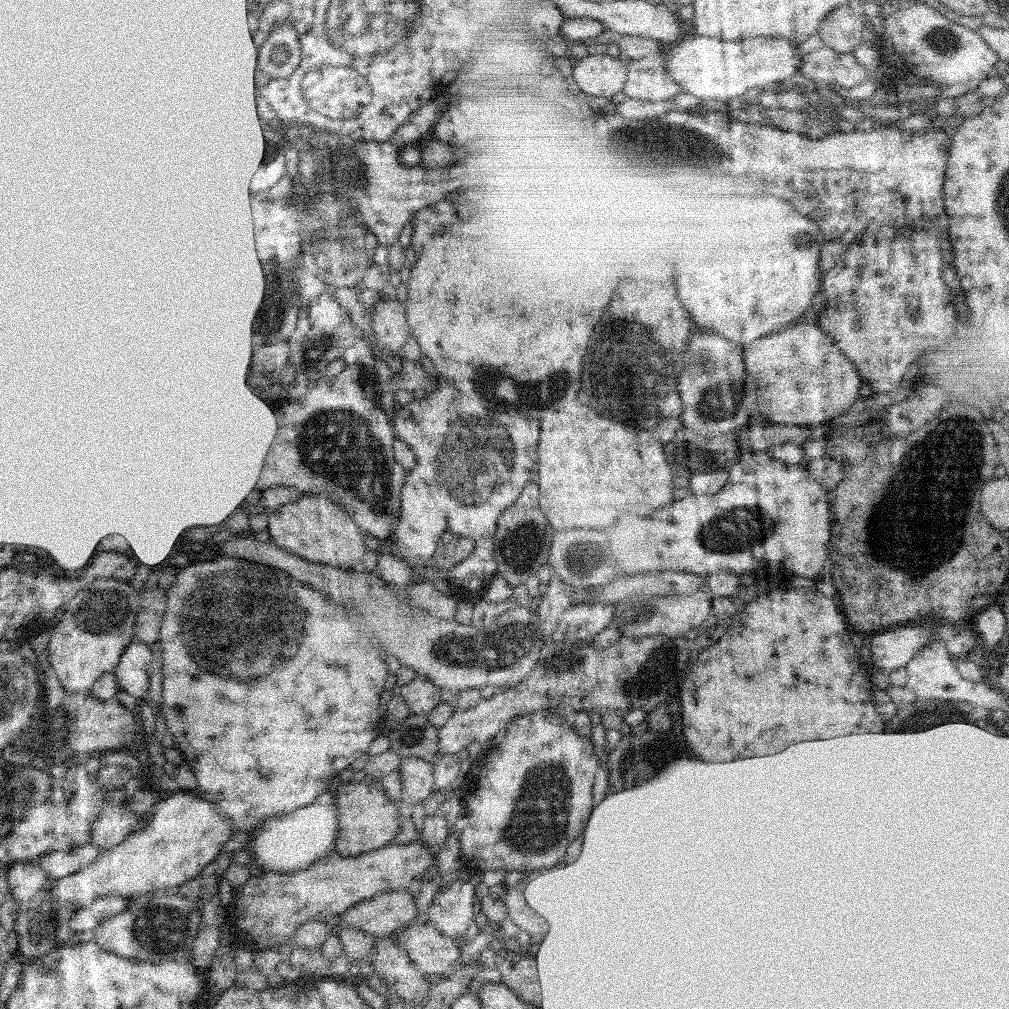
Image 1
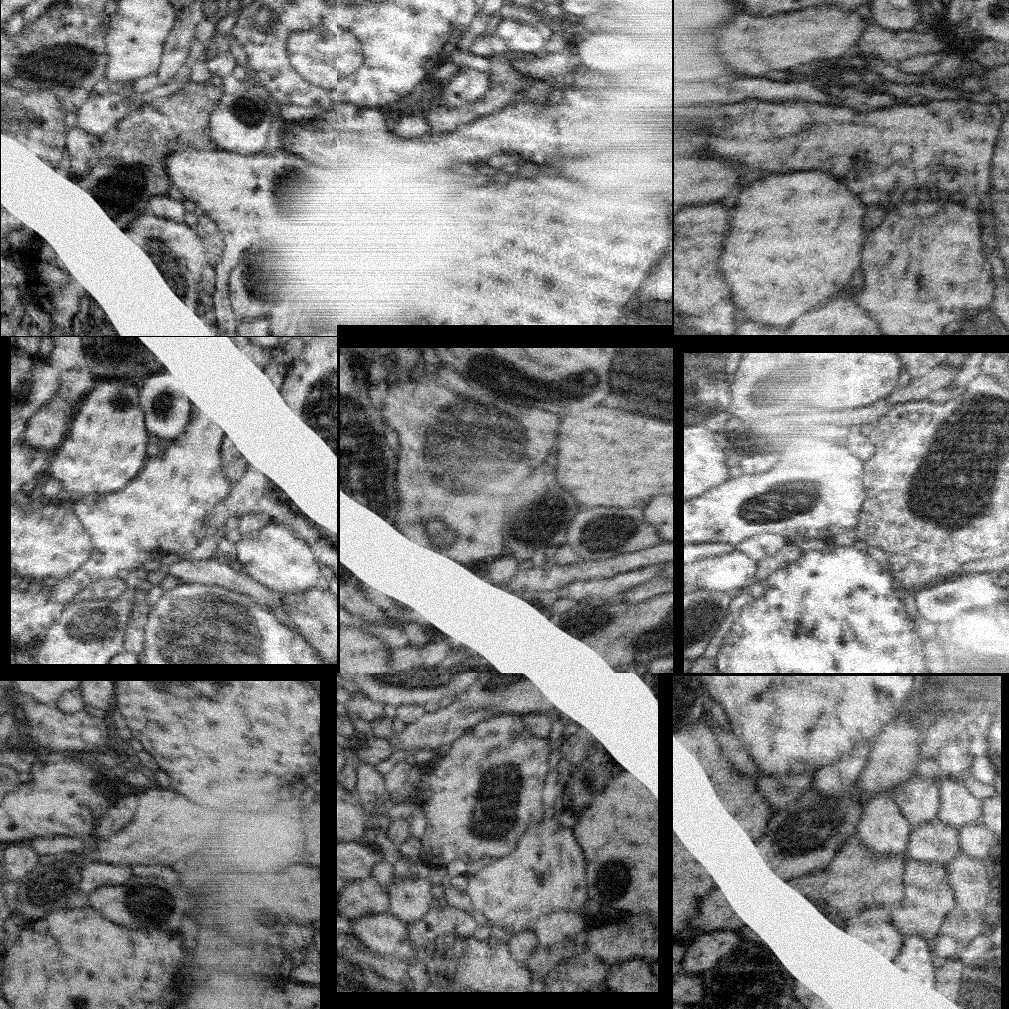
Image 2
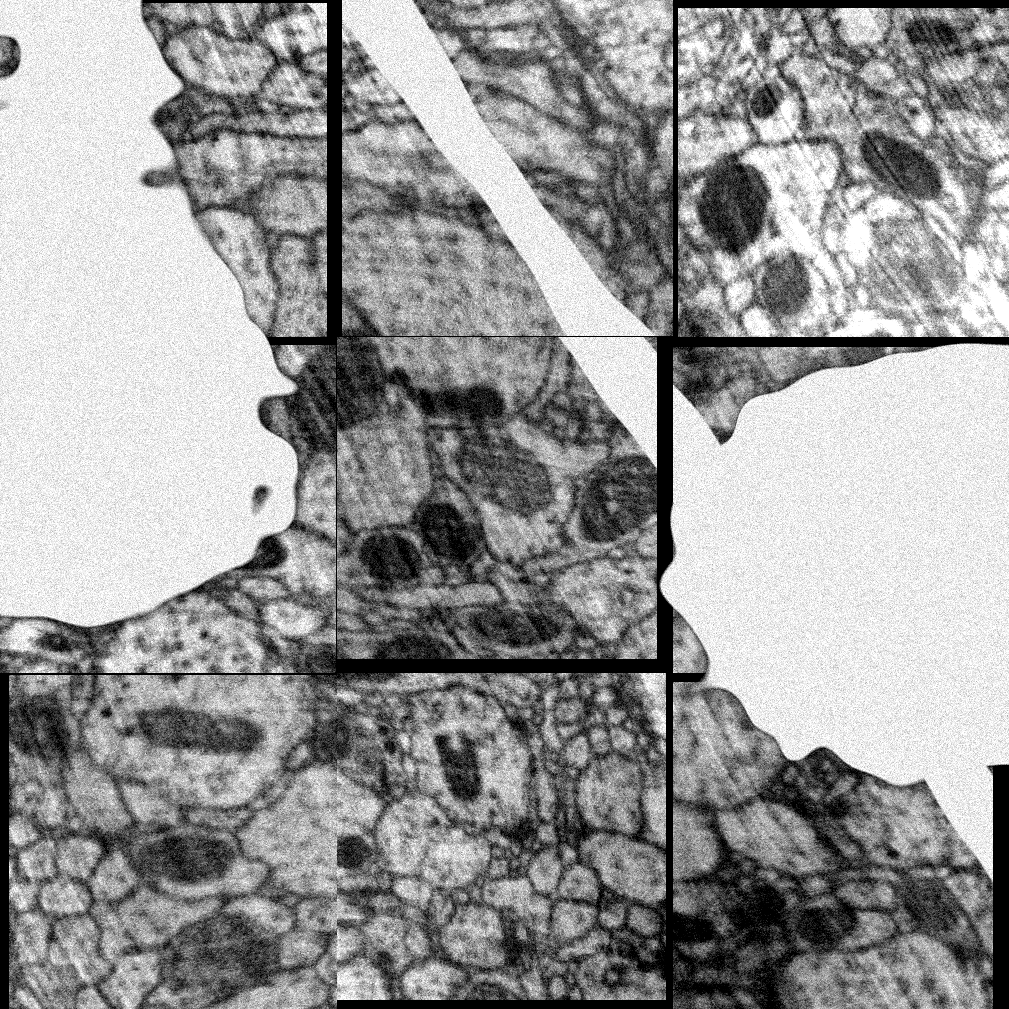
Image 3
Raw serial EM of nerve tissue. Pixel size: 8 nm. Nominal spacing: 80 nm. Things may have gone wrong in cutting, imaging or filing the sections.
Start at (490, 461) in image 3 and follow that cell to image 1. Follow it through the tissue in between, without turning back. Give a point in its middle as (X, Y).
(464, 470)

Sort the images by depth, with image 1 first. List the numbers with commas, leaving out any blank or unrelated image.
1, 2, 3

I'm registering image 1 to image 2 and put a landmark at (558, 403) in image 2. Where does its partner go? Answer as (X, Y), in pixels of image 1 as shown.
(540, 407)

